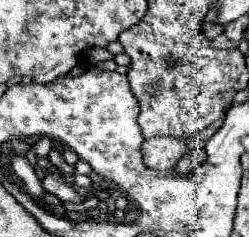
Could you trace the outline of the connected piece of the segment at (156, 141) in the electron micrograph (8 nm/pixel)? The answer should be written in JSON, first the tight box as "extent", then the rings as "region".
{"extent":[142,138,190,170],"region":[[[150,138],[142,144],[144,164],[148,168],[158,170],[170,170],[178,164],[178,160],[186,154],[190,154],[190,140],[184,138]]]}

